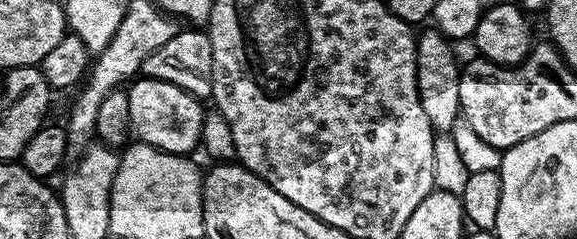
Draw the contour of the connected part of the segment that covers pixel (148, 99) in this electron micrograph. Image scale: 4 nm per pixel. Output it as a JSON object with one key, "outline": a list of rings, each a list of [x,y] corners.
{"outline":[[[137,77],[128,84],[129,96],[127,97],[127,109],[129,110],[129,125],[132,134],[140,142],[157,147],[168,154],[188,156],[193,150],[198,150],[201,142],[201,126],[206,117],[206,112],[201,111],[202,100],[189,95],[179,85],[171,85],[167,81],[159,81],[148,77]]]}

